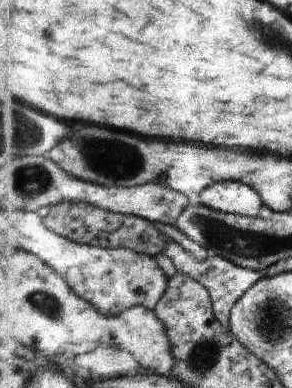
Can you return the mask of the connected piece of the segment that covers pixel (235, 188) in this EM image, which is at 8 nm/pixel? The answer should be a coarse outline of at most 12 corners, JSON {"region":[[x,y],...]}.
{"region":[[237,181],[210,186],[200,204],[257,218],[265,200]]}

